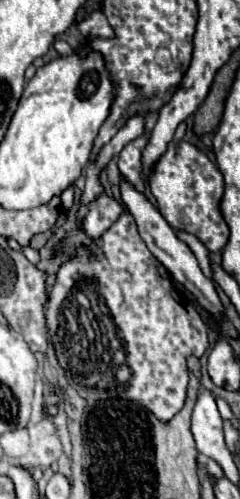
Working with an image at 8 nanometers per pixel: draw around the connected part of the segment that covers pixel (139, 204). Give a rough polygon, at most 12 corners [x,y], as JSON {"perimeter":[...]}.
{"perimeter":[[124,180],[122,202],[148,250],[220,318],[196,256],[144,194]]}

